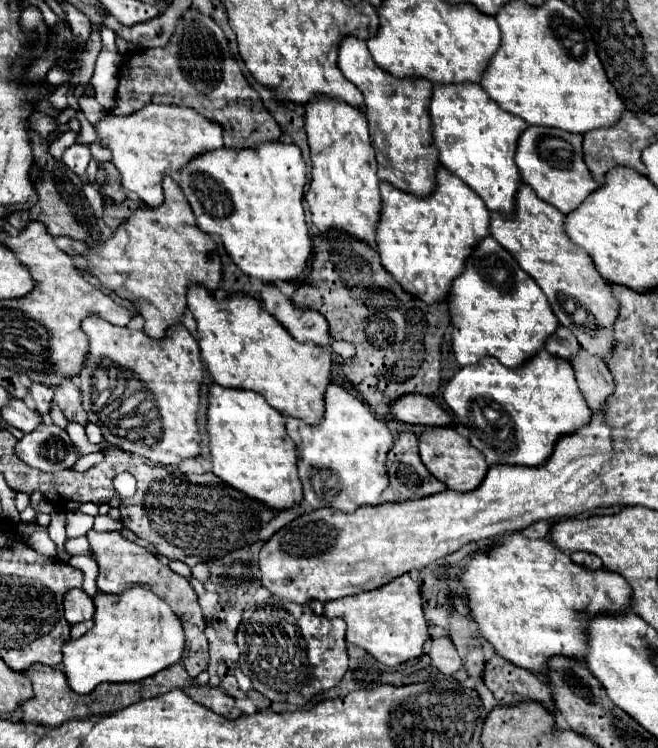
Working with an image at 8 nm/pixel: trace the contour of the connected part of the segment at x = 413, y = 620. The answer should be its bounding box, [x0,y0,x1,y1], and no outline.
[323,574,429,666]

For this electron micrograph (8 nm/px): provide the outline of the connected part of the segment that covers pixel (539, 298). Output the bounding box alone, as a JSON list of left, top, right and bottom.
[447,236,559,368]

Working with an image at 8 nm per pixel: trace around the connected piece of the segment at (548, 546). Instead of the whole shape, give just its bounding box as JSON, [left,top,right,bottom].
[459,532,629,672]

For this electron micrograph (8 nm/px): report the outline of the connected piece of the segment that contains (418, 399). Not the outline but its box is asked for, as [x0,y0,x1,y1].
[389,394,455,426]

